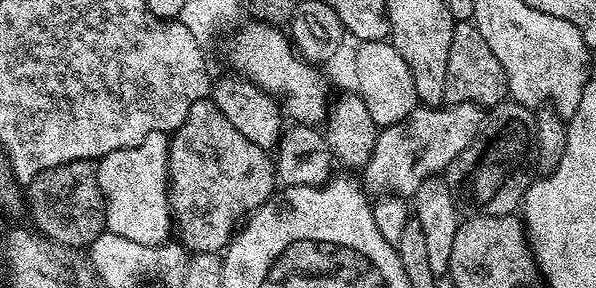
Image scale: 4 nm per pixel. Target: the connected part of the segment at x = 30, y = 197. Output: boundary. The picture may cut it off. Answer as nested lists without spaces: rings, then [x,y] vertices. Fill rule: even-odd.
[[[94,160],[70,161],[57,167],[49,167],[49,171],[41,171],[32,181],[25,185],[25,209],[31,212],[30,224],[40,234],[51,241],[64,245],[65,248],[86,250],[105,232],[105,203],[103,192],[97,179],[97,165]]]

